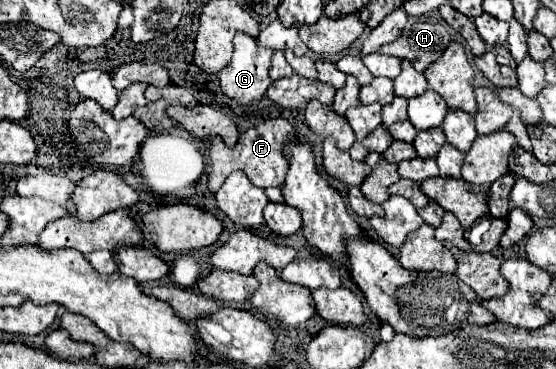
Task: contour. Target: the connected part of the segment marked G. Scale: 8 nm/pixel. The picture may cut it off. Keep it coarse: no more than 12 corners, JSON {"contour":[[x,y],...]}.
{"contour":[[239,32],[221,92],[259,102],[271,80],[271,48]]}

